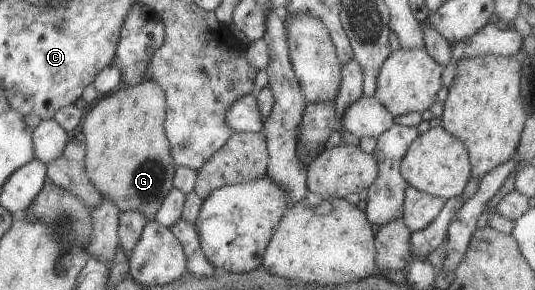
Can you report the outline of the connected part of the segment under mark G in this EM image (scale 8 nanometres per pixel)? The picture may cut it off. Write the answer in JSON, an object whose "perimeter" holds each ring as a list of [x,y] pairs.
{"perimeter":[[[148,80],[134,87],[114,90],[109,96],[99,97],[94,107],[82,118],[81,133],[85,137],[84,162],[88,180],[103,197],[113,203],[119,213],[139,212],[147,222],[155,220],[155,212],[173,187],[171,180],[176,169],[163,129],[165,106],[165,96],[161,88]]]}

